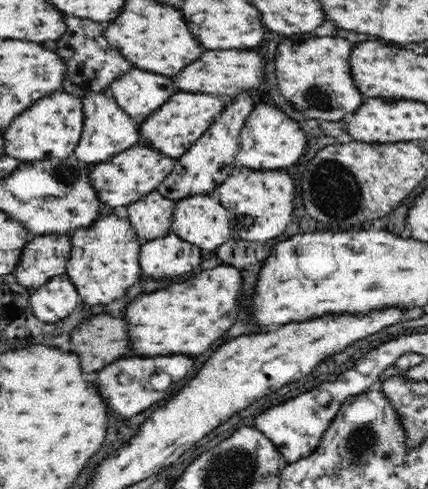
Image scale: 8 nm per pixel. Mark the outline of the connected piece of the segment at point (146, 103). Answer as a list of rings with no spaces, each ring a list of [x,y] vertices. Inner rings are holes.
[[[133,67],[115,78],[107,93],[140,125],[150,112],[161,107],[176,92],[172,78]]]

